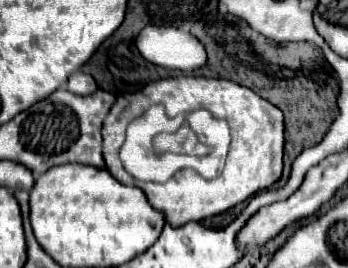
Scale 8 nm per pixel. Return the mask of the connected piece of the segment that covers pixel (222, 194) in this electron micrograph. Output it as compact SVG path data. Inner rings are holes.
M177 76L177 78L163 78L149 82L143 90L133 94L121 94L117 96L115 104L111 106L103 122L101 138L103 138L103 160L111 176L115 176L115 180L123 184L141 188L149 198L149 202L155 206L155 210L161 210L171 226L183 226L191 220L203 220L207 216L225 212L235 204L257 194L259 186L263 186L265 190L271 184L275 184L281 178L283 170L283 112L275 108L271 102L257 96L253 90L239 86L231 80ZM155 102L165 106L176 106L174 110L166 110L165 107L167 116L171 118L179 114L191 114L199 108L207 108L217 118L225 118L229 122L231 142L225 158L225 168L221 170L219 178L205 180L193 168L183 168L181 172L175 174L175 178L171 178L165 184L153 184L153 182L145 184L145 182L135 182L135 178L131 178L131 174L123 170L123 164L119 162L119 146L123 144L125 128L131 120L143 114L143 108L153 106Z

